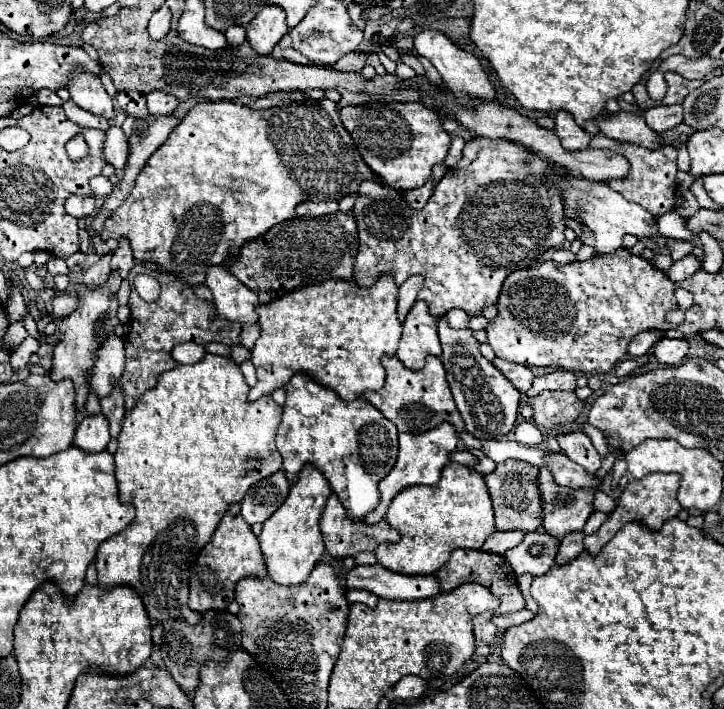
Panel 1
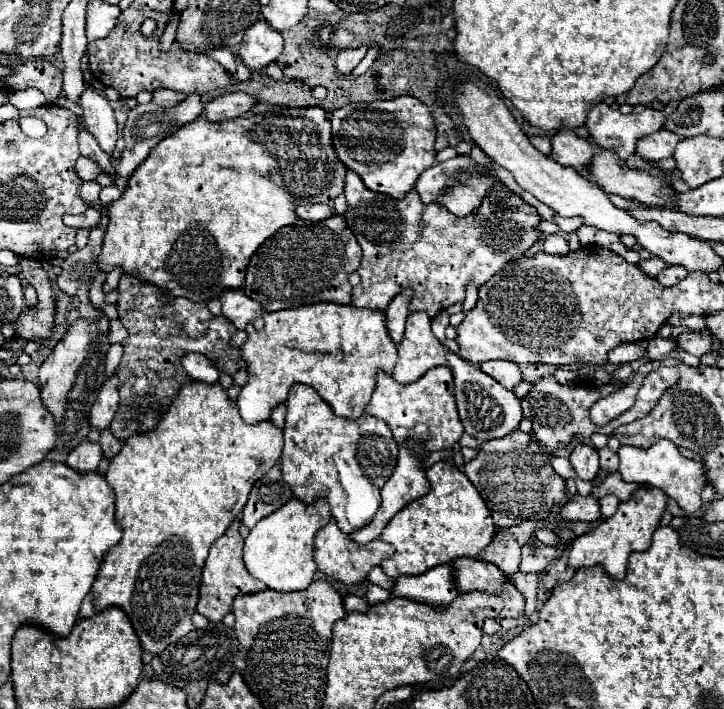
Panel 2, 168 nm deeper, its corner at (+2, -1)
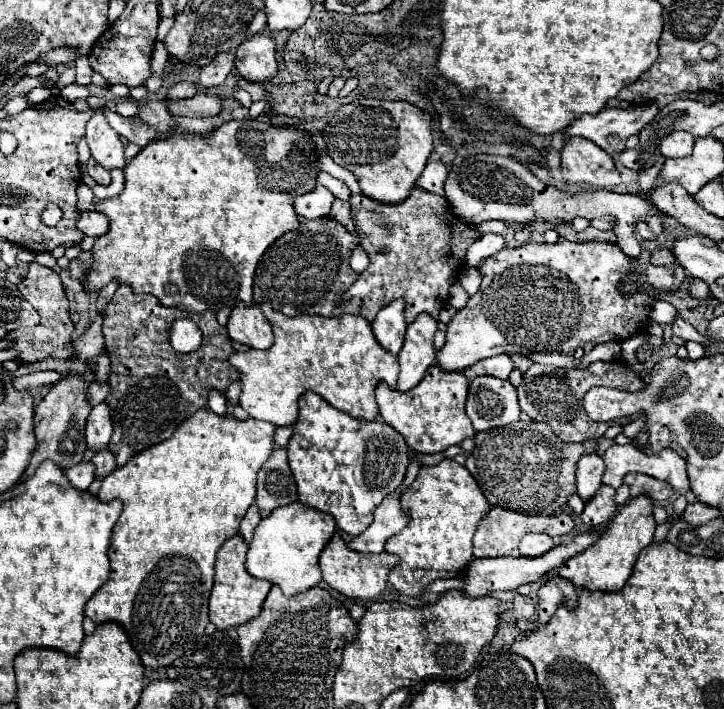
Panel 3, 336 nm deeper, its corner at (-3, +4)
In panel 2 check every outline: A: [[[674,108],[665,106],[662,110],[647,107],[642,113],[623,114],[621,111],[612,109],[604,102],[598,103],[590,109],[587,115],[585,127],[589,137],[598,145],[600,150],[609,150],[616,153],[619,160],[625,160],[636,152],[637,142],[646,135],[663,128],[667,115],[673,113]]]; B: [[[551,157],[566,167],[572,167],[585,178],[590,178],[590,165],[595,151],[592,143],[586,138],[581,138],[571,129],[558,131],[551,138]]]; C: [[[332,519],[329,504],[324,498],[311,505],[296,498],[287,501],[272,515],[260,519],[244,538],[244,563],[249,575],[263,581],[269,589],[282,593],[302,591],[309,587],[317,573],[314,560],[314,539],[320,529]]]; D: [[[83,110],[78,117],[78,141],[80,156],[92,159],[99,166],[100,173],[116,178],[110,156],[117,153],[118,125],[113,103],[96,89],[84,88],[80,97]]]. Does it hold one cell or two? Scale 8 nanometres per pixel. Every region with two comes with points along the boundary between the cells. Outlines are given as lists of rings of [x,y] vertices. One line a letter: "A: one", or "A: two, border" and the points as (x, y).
A: one
B: one
C: one
D: two, border (82, 117), (85, 128), (94, 137), (101, 149), (109, 156)

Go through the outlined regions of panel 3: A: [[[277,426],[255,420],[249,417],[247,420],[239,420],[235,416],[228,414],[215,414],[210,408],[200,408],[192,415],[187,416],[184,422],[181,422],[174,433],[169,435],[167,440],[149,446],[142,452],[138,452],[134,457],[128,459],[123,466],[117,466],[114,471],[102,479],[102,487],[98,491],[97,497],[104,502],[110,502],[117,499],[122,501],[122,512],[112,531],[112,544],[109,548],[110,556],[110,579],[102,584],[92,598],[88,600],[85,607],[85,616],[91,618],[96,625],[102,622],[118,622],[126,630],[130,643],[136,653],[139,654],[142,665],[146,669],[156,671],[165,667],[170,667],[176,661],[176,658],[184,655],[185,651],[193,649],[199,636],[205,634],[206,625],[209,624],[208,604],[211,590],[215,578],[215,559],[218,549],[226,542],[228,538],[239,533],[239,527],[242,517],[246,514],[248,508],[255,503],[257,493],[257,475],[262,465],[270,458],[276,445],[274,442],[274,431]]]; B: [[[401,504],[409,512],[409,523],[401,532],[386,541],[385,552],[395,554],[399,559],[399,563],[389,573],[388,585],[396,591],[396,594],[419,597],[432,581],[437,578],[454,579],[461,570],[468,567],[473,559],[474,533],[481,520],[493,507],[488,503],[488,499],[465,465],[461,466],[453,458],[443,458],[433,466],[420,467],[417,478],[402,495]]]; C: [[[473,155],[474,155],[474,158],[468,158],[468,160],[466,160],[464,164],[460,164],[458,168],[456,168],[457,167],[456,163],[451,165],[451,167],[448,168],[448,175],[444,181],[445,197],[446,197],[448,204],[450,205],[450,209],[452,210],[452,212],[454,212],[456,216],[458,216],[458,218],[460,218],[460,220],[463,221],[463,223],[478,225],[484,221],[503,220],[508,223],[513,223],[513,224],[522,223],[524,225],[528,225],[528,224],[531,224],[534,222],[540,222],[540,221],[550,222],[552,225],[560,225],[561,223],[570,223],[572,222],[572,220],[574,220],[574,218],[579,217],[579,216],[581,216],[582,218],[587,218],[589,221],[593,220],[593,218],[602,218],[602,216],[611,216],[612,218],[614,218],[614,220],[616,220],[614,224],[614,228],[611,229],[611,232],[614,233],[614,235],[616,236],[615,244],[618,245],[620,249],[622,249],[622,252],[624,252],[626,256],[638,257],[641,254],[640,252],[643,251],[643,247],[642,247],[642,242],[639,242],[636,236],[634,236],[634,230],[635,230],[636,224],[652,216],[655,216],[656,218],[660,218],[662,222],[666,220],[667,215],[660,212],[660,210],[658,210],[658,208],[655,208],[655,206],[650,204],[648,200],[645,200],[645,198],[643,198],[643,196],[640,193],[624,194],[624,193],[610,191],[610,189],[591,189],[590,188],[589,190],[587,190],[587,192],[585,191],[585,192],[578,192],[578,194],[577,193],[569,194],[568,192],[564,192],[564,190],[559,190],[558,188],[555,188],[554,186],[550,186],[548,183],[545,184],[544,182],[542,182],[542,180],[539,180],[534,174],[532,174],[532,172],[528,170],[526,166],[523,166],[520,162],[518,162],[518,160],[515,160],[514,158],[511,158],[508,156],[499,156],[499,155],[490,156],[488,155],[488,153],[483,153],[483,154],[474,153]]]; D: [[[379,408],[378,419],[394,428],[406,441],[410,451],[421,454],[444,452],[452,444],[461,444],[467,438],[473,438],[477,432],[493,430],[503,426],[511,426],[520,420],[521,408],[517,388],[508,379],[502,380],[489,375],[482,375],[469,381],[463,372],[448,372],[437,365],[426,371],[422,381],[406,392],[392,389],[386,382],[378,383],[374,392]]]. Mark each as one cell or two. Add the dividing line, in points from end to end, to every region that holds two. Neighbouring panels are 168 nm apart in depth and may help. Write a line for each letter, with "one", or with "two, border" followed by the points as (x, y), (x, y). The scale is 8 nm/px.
A: one
B: one
C: one
D: two, border (469, 381), (464, 411), (476, 433)

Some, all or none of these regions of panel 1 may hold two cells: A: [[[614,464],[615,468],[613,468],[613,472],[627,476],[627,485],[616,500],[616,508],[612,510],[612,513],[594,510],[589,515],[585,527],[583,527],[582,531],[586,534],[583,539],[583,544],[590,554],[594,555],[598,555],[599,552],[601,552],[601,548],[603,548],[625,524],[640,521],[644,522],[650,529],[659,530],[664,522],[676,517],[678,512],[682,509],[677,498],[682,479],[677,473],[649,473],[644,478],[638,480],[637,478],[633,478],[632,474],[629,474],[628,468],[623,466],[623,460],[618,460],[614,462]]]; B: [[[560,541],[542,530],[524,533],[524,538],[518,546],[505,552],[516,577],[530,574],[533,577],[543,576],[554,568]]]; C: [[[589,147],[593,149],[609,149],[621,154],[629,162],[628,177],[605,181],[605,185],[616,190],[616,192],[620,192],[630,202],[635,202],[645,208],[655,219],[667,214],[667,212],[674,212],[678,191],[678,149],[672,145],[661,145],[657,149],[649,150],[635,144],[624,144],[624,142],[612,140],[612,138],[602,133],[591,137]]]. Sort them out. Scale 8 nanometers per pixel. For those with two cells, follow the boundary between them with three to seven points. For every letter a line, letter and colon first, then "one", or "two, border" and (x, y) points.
A: two, border (610, 513), (595, 531), (586, 535)
B: one
C: one

